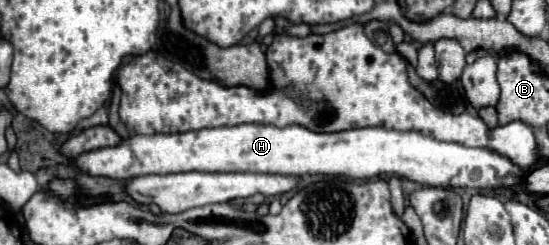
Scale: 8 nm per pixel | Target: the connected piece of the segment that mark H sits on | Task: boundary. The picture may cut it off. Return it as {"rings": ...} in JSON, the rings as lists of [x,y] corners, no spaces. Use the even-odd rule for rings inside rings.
{"rings":[[[236,125],[236,127],[218,127],[218,129],[202,129],[188,131],[176,135],[130,135],[122,139],[116,147],[102,147],[94,151],[86,151],[78,155],[74,167],[80,173],[88,173],[92,177],[108,177],[108,179],[132,179],[148,173],[178,173],[178,171],[254,171],[254,173],[278,173],[278,175],[348,175],[354,179],[372,179],[378,175],[398,175],[412,179],[420,185],[428,187],[472,187],[472,189],[498,189],[516,185],[522,179],[522,169],[504,155],[490,149],[470,149],[458,143],[444,143],[434,137],[426,137],[418,131],[388,131],[380,127],[364,127],[350,129],[340,133],[314,133],[306,131],[306,127],[290,125],[290,127],[274,127],[274,125]]]}

